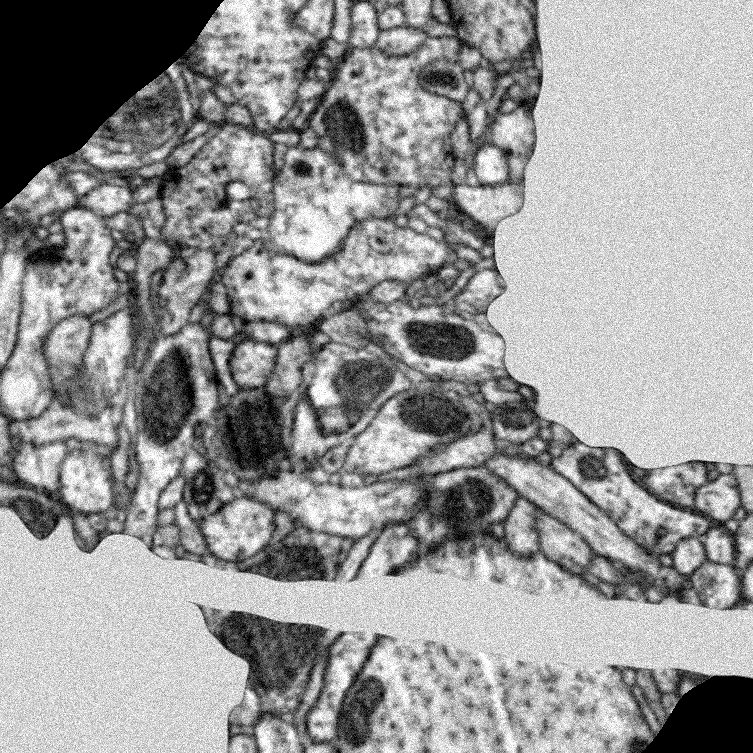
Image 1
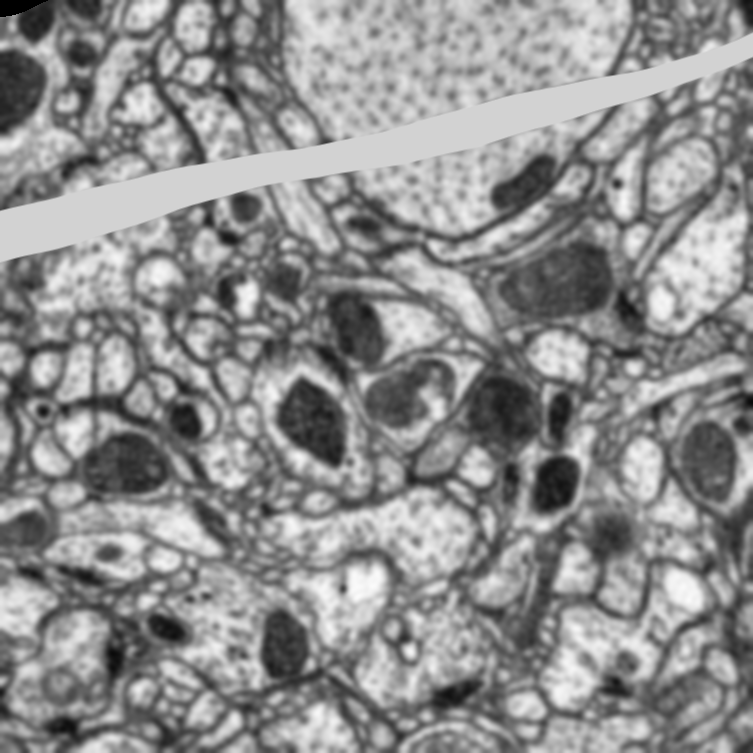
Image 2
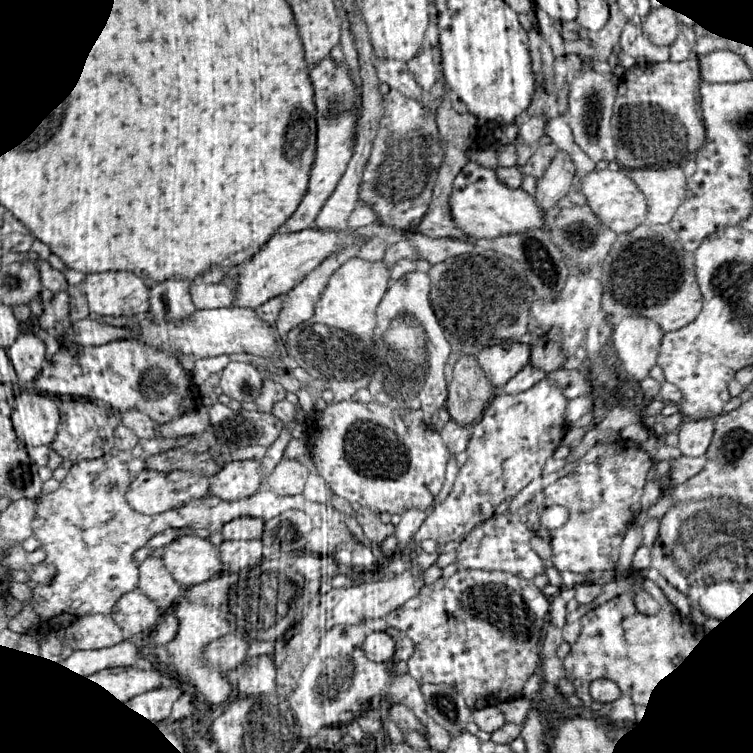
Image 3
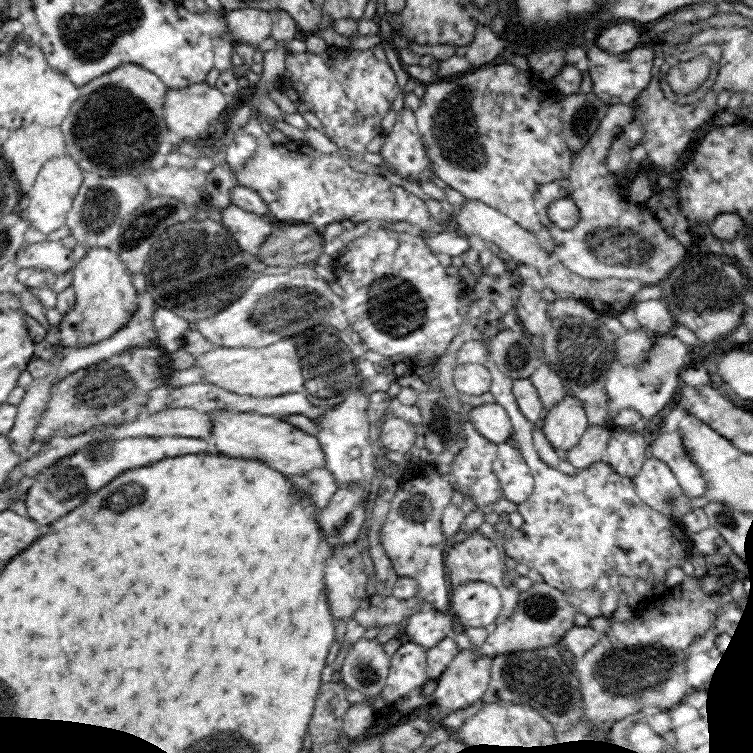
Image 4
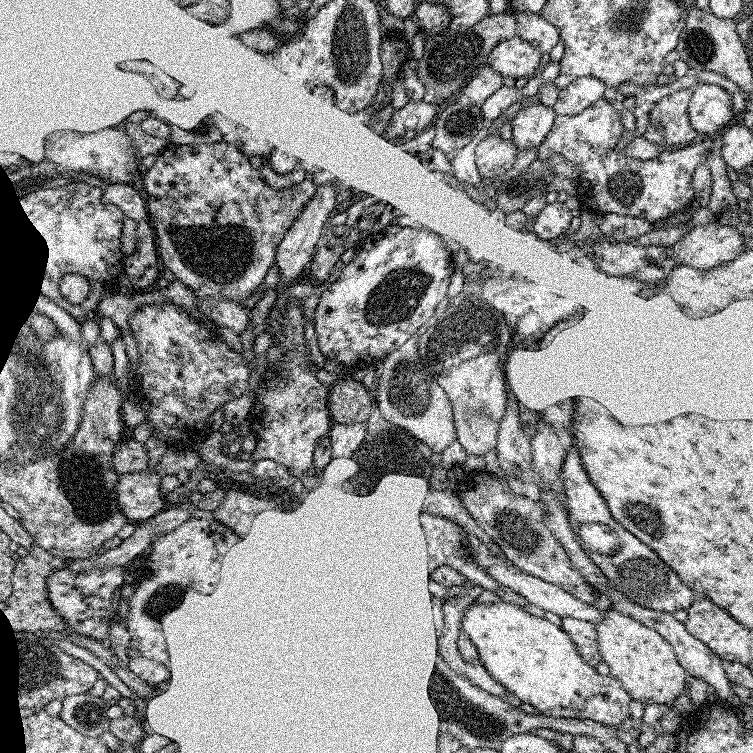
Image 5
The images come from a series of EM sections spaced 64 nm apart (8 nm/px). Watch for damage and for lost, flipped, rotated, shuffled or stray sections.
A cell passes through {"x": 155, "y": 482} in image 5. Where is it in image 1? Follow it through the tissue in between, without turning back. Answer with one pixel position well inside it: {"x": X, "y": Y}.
{"x": 107, "y": 201}

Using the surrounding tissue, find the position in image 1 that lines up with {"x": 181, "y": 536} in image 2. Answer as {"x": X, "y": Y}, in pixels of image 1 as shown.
{"x": 490, "y": 202}

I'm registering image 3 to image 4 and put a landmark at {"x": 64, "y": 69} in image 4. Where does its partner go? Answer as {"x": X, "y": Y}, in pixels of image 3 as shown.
{"x": 716, "y": 244}

